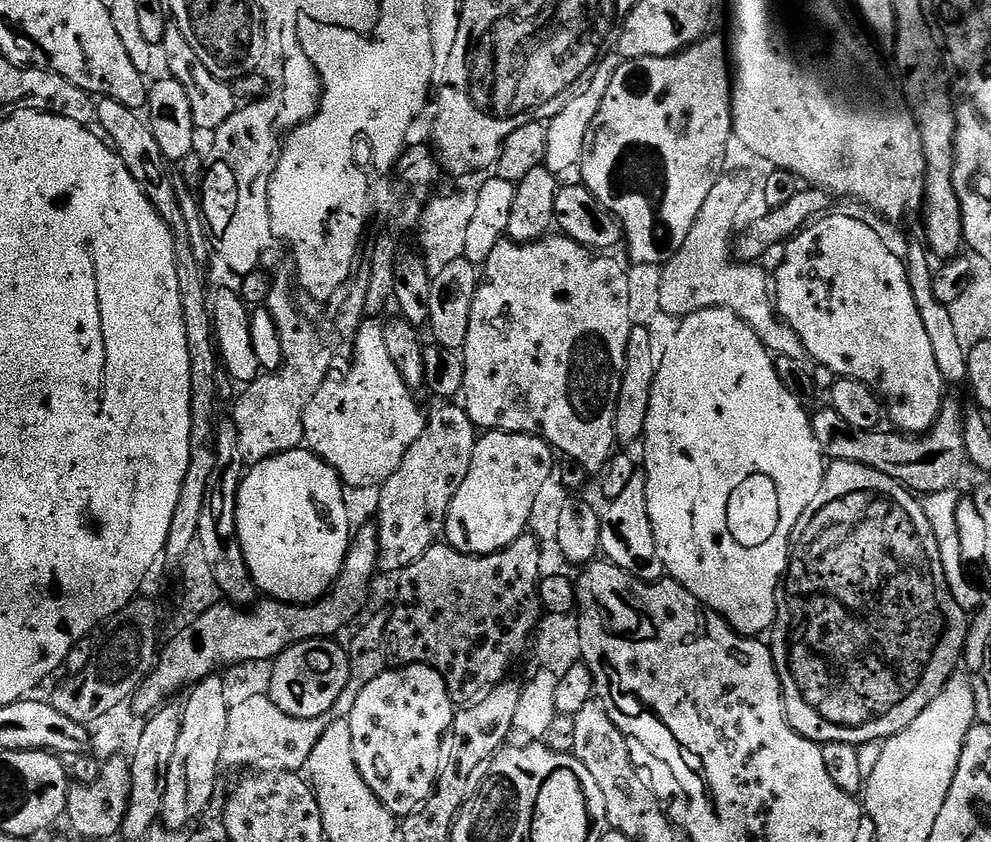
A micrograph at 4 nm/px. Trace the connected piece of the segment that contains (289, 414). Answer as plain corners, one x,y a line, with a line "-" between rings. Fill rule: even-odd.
284,276
278,277
277,280
273,279
266,303
268,313
274,318
284,365
276,372
257,376
235,397
234,407
236,406
236,409
230,412
230,417
236,423
238,430
238,447
245,465
248,466
260,464
266,458
289,452
304,444
304,411
314,398
314,394
318,394
319,387
324,380
325,367
334,365
332,352
324,345
323,338
325,337
320,329
312,320
310,322
306,317
300,316
299,310
296,309
296,304
292,301
292,288
294,292
293,281
291,284

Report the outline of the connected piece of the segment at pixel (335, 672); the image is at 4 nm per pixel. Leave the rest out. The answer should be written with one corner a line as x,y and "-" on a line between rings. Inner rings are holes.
332,638
307,640
294,644
275,657
272,668
272,689
270,695
286,715
293,720
318,718
338,702
338,694
346,690
350,678
348,649

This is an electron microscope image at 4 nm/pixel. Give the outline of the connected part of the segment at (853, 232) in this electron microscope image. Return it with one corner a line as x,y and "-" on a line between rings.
824,214
815,222
809,223
800,229
791,240
783,245
784,257
780,260
780,265
776,268
776,276
774,272
774,303
776,312
780,315
784,323
789,324
794,330
794,334
798,334
798,338
802,342
805,353
809,357
813,356
818,363
824,368
829,368
833,373
833,377
839,378
845,376
851,380
857,380
864,384
882,401
883,407
886,409
886,416
893,420
895,427
904,434
926,434
932,429
932,423
938,418
940,408
944,405
946,399
946,383
939,373
937,359
934,358
933,347
930,346
929,335
922,326
922,319
918,314
918,307
915,306
914,294
911,293
910,282
905,268
905,261
887,249
887,242
883,235
876,233
870,225
864,220
855,220
852,216
828,216

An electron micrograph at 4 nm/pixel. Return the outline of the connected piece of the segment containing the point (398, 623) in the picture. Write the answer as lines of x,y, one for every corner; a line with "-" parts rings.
525,532
523,535
519,536
514,543
511,544
510,548
506,548
500,552
493,552
488,556
466,555
464,552
454,550
446,542
437,542
433,544
430,550
428,550
422,558
404,568
403,571
398,574
398,596
396,598
394,610
391,609
391,612
389,613
386,638
384,639
385,661
395,667
424,664
430,665
431,668
435,668
440,674
442,674
444,680
447,682
448,693
451,696
453,705
456,706
466,706
473,703
477,699
478,695
481,695
488,689
497,686
499,683
503,683
509,675
508,670
510,666
513,664
516,656
523,652
528,638
530,640
533,637
533,634
535,633
534,628
536,626
537,629
538,623
542,618
539,591
539,566
541,556
540,543
530,532

